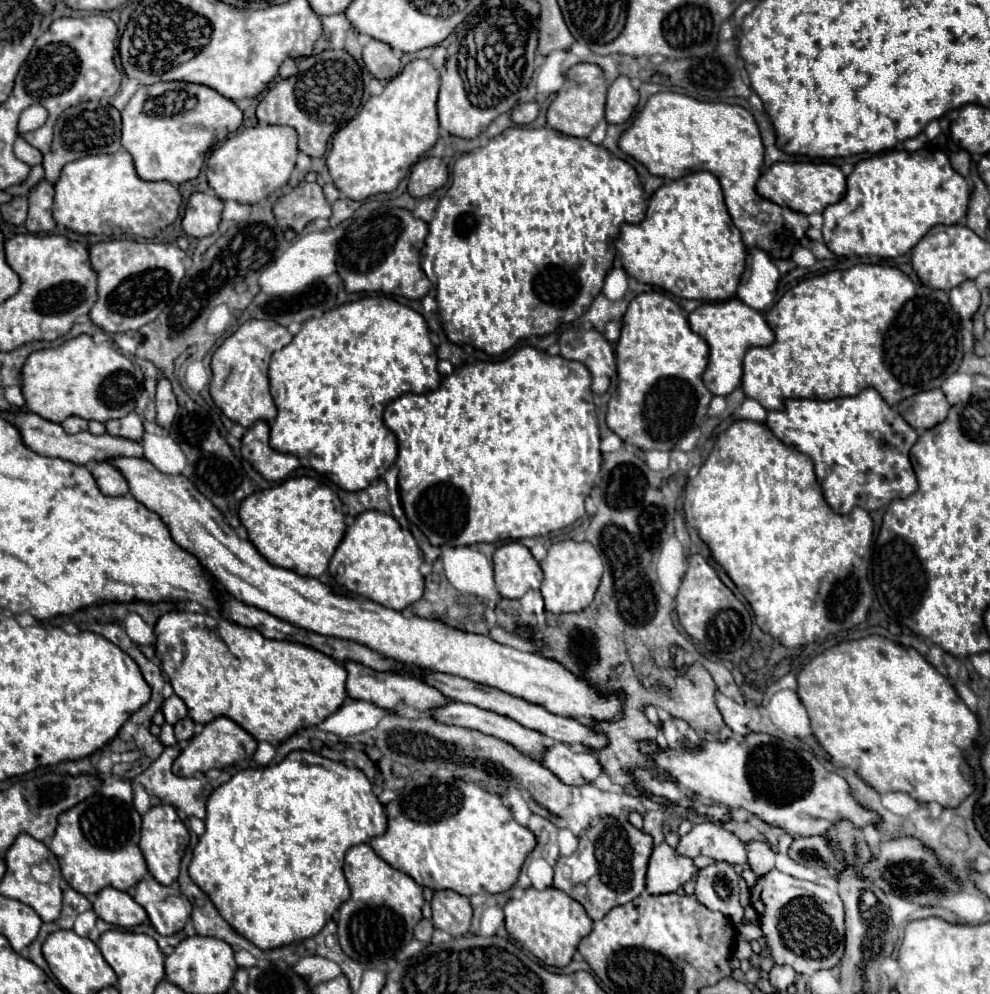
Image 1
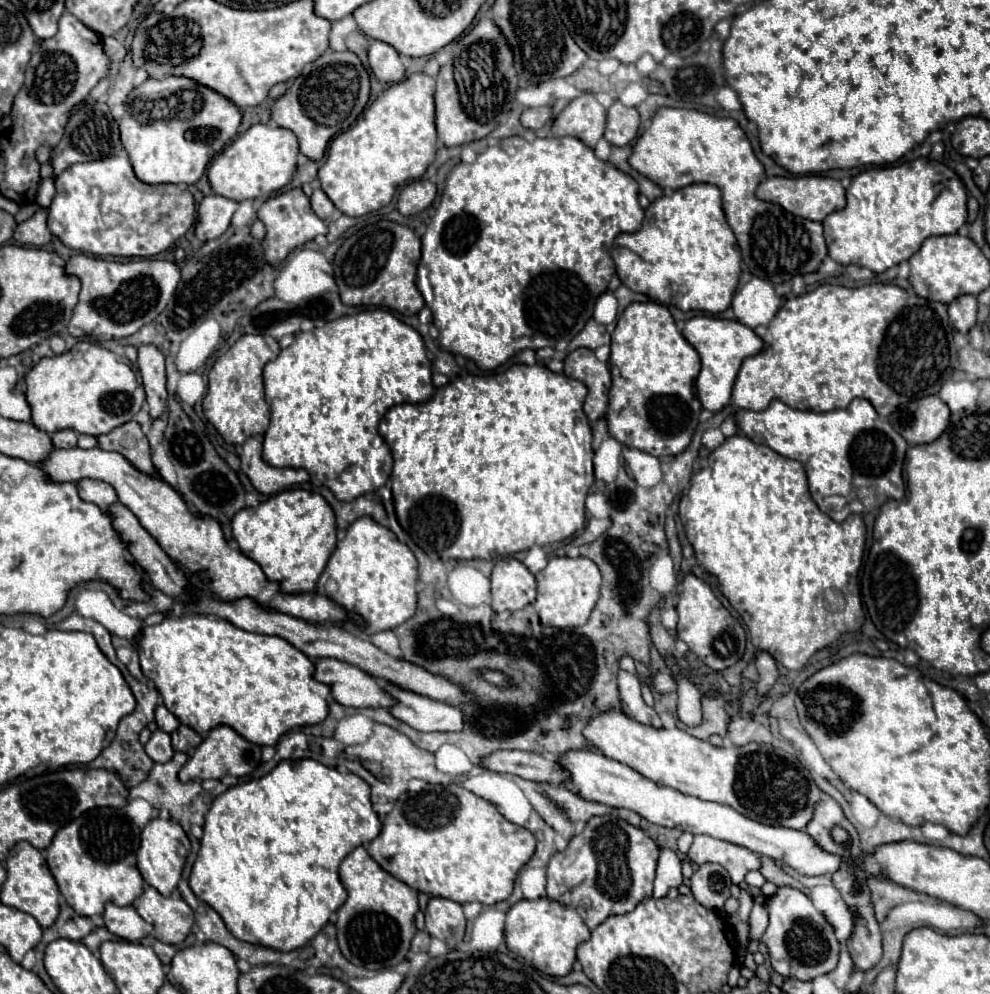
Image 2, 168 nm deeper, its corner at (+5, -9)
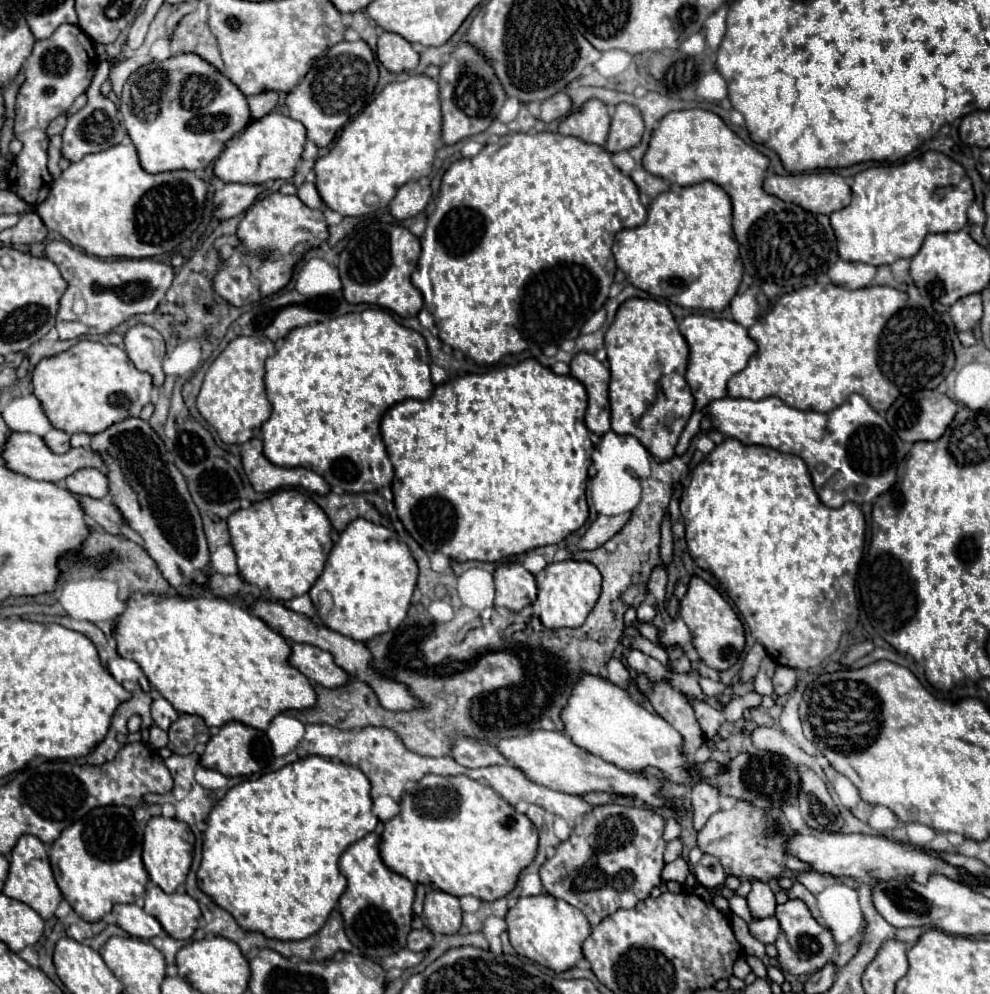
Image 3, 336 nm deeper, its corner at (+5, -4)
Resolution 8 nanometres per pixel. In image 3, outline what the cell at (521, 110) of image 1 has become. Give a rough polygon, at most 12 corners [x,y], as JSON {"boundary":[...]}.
{"boundary":[[560,91],[540,105],[540,119],[550,123],[572,111],[572,99]]}

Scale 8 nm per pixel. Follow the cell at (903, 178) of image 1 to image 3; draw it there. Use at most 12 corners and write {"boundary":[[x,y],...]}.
{"boundary":[[928,151],[854,177],[844,261],[910,259],[966,227],[966,169]]}

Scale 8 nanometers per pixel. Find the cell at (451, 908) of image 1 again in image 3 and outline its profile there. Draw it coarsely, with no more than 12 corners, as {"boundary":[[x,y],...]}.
{"boundary":[[436,889],[424,899],[424,925],[436,935],[458,933],[458,897]]}

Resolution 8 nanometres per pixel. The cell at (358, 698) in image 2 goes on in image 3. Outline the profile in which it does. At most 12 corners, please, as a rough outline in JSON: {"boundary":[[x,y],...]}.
{"boundary":[[292,643],[288,661],[312,683],[332,689],[348,673],[314,645]]}

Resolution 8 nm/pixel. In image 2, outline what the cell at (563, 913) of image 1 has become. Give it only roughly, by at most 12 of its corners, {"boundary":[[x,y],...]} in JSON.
{"boundary":[[550,898],[506,912],[506,946],[566,976],[590,938],[574,908]]}

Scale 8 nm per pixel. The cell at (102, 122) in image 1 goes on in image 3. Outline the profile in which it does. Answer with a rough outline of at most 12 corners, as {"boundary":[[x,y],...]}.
{"boundary":[[100,61],[86,91],[88,105],[68,119],[62,155],[122,143],[116,105],[100,93],[110,63]]}

